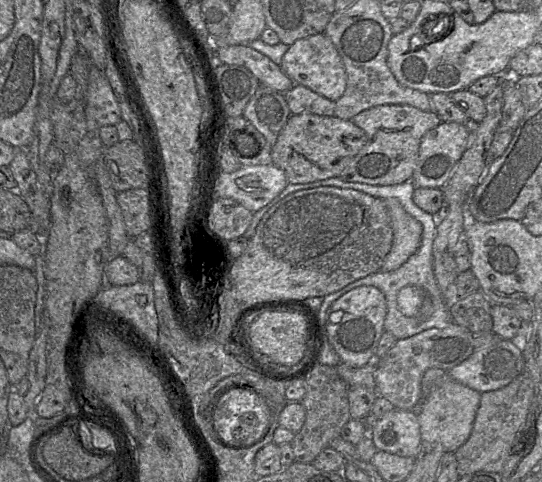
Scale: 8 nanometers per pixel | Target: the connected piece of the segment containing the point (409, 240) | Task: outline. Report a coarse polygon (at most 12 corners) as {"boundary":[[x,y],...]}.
{"boundary":[[396,198],[384,200],[393,243],[380,269],[402,266],[420,246],[422,224]]}

